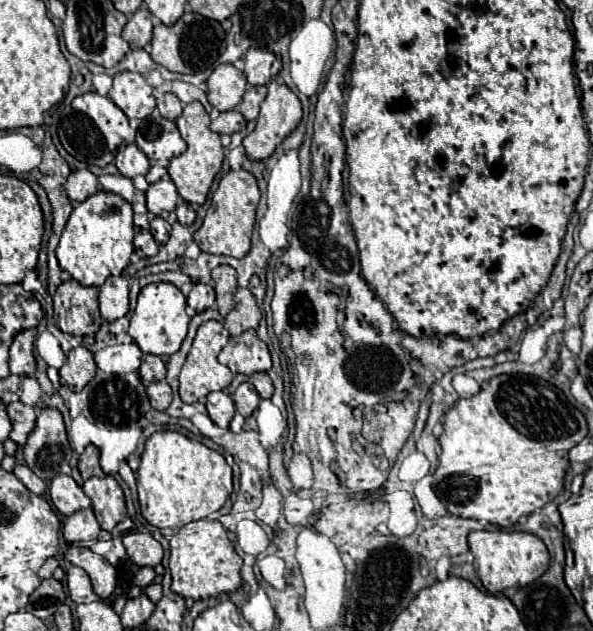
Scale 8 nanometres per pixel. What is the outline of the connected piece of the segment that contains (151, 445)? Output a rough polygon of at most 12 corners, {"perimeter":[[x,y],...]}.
{"perimeter":[[178,431],[146,439],[136,479],[160,529],[220,511],[226,459]]}

